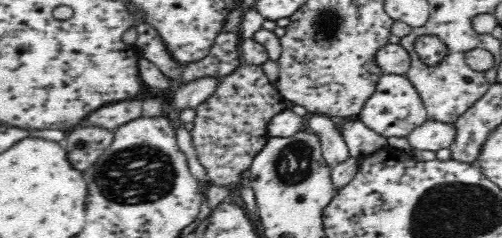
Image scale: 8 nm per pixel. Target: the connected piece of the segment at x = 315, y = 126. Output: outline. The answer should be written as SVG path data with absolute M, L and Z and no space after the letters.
M315 114L310 119L309 127L314 130L314 135L321 138L323 158L328 167L334 168L336 165L342 165L348 157L351 157L349 147L344 143L344 139L334 127L330 117Z

